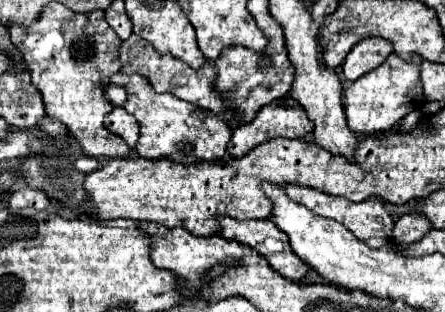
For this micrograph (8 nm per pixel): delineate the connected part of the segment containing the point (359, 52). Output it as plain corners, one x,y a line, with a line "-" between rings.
367,38
355,44
355,48
351,48
351,52
347,54
343,64
343,74
347,80
355,82
363,74
381,66
389,54
391,54
391,44
387,44
387,40

